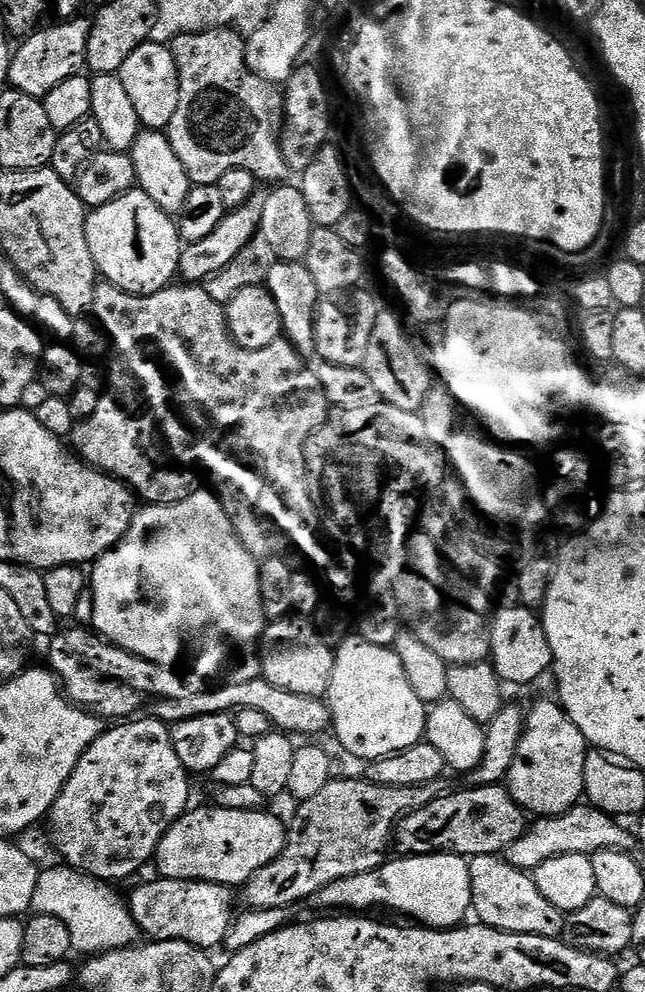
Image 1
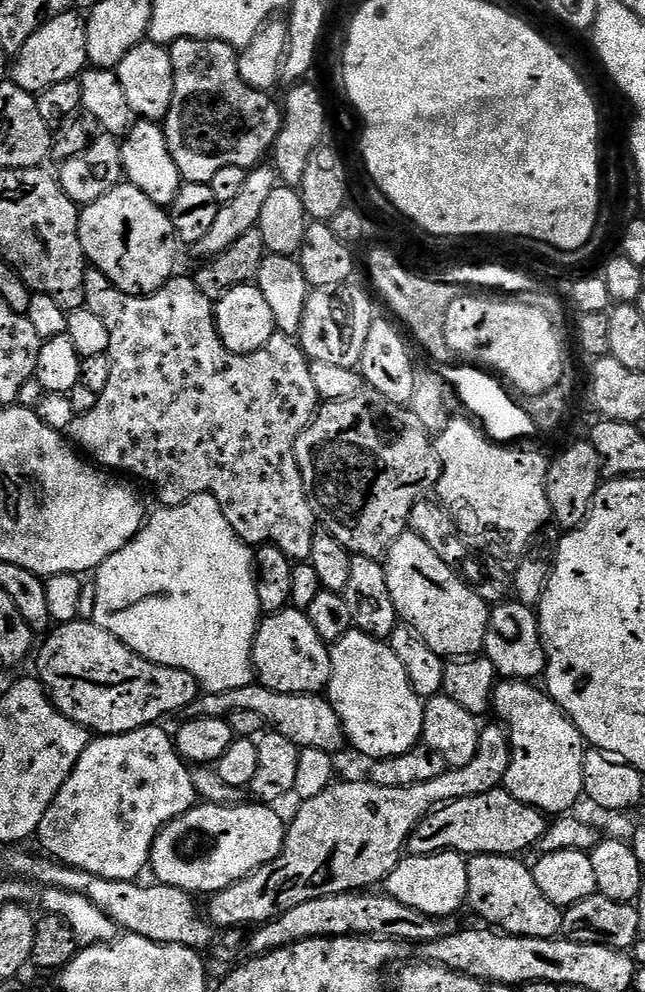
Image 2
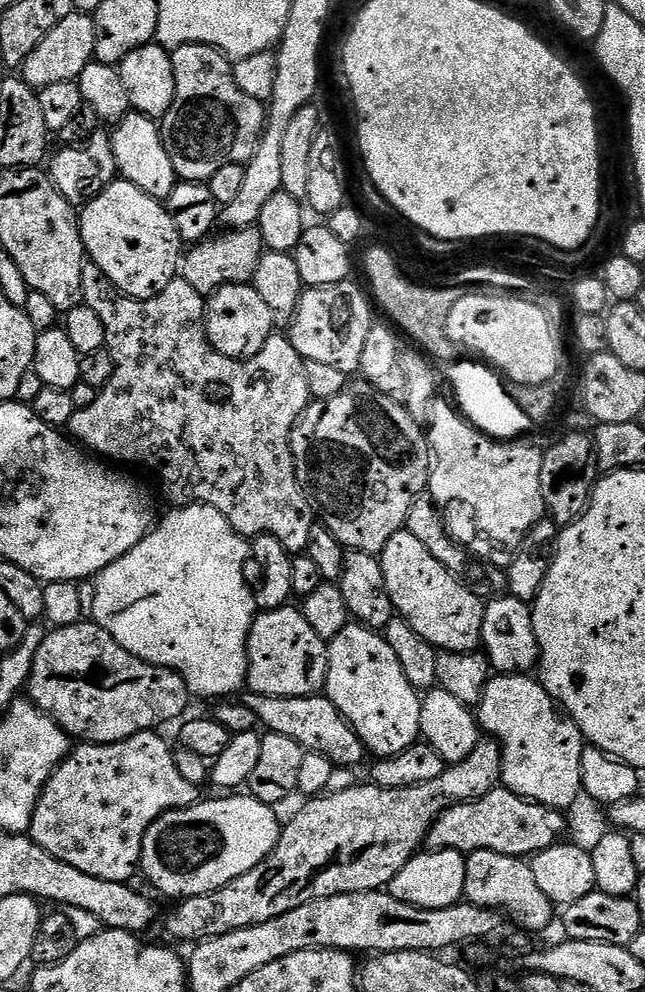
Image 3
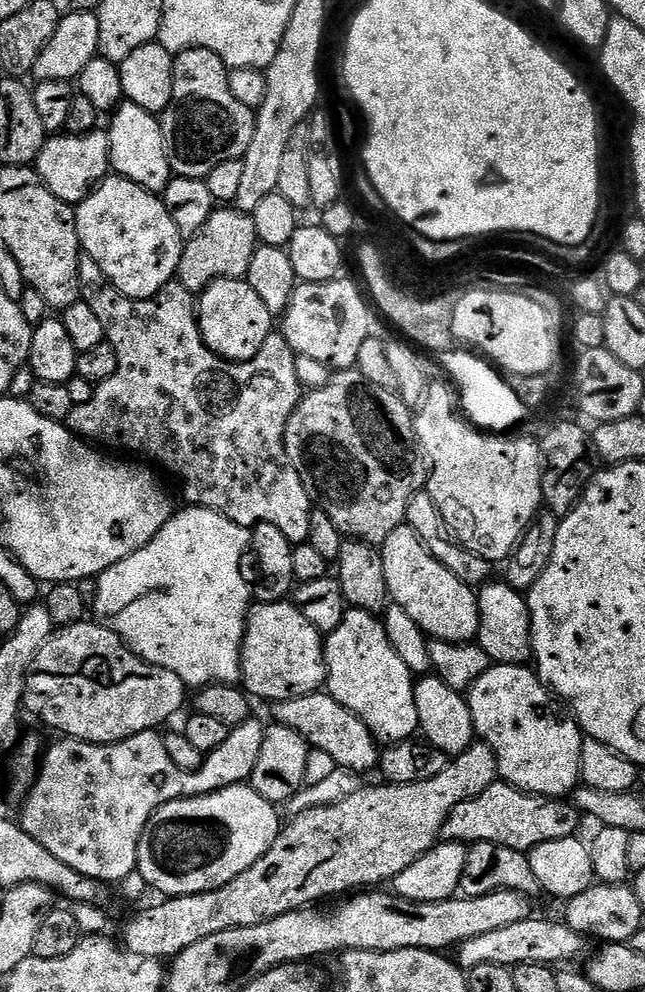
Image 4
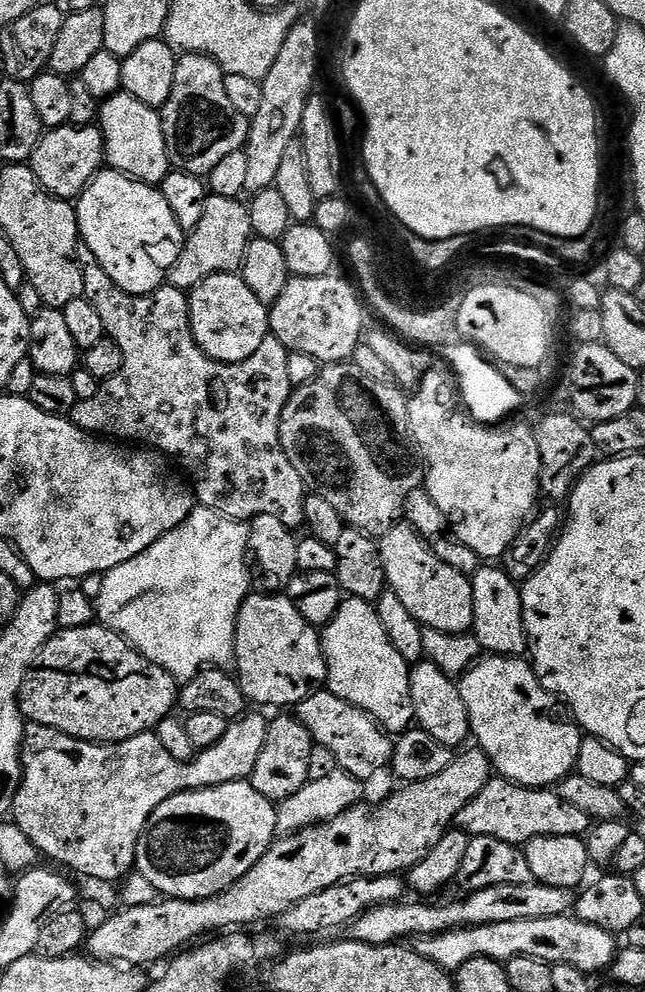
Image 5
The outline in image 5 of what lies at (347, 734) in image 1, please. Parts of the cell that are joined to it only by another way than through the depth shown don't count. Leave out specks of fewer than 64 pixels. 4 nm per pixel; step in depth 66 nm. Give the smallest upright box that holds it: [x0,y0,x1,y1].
[322,596,413,734]

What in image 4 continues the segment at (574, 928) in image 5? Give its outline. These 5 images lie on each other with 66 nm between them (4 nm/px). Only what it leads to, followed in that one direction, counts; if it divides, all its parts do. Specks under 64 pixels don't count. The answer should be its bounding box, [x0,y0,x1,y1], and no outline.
[454,918,585,970]

